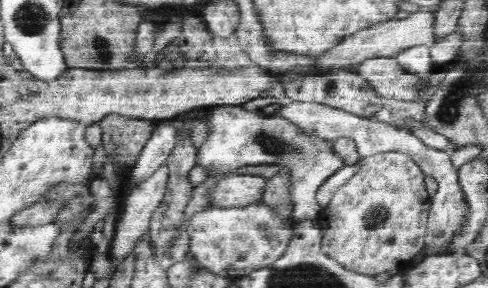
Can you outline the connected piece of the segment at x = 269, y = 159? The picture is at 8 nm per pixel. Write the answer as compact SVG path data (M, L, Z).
M240 106L210 108L211 133L207 143L197 153L197 164L217 170L195 193L187 206L186 219L192 212L209 206L206 201L206 190L210 184L226 175L228 168L250 165L276 165L288 169L288 196L292 205L291 218L298 222L315 220L323 207L318 204L317 194L320 187L338 172L345 164L345 156L335 151L333 140L322 138L319 134L306 132L301 126L281 115L270 118L259 118L245 112Z

